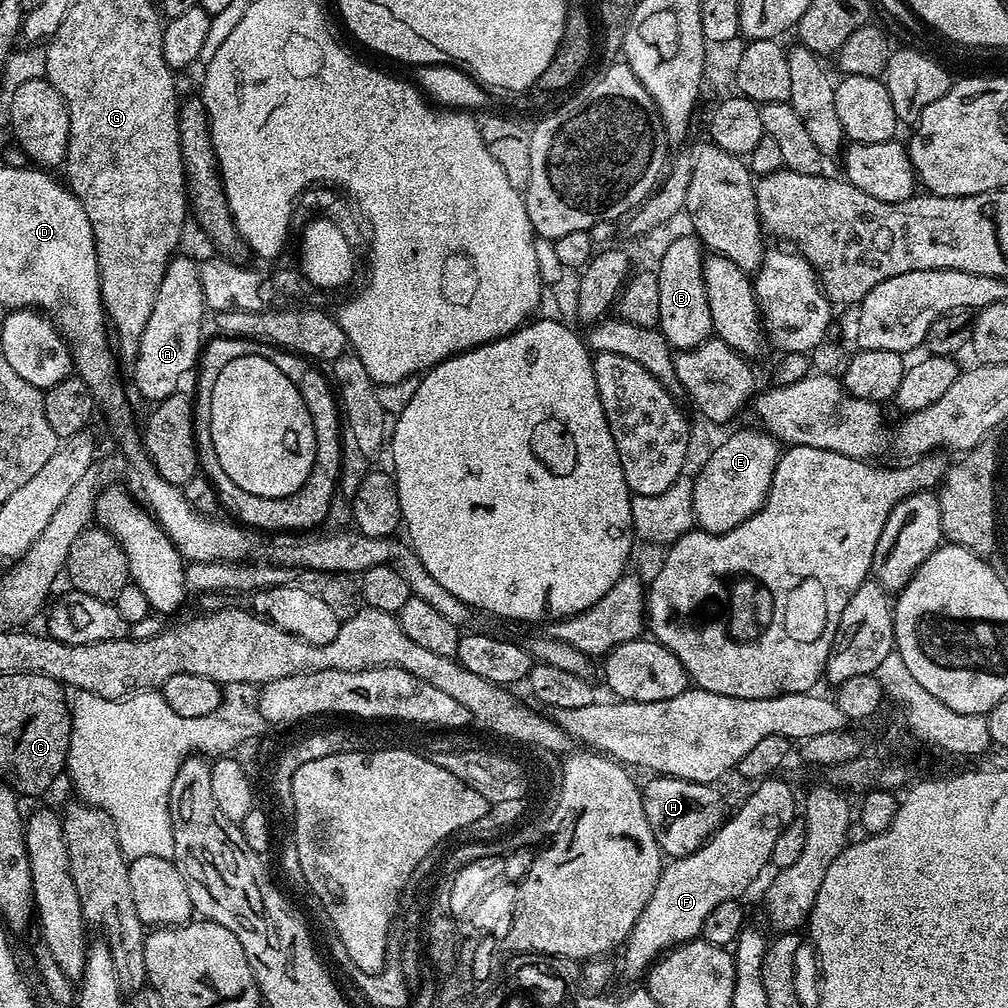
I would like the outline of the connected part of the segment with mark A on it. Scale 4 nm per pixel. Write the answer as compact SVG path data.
M183 254L173 256L162 278L162 286L158 286L158 299L154 301L150 322L146 322L136 363L131 369L133 382L146 399L159 402L174 394L181 387L180 379L197 367L202 355L200 327L204 324L204 312L200 264Z

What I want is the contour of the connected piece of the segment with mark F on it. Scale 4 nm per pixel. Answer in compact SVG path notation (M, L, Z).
M780 778L761 779L753 787L757 788L749 794L748 801L733 816L731 813L698 851L677 856L663 865L658 886L654 886L654 894L650 894L650 902L646 902L646 910L642 910L638 922L634 922L634 930L622 948L624 968L630 975L643 977L654 961L659 960L668 949L684 944L687 940L697 939L702 930L702 922L706 922L710 910L714 910L718 902L743 897L743 892L759 878L760 871L764 867L766 869L769 867L774 841L777 840L778 834L782 834L782 830L790 826L790 822L798 816L798 796L796 800L791 786L786 781L776 779Z

